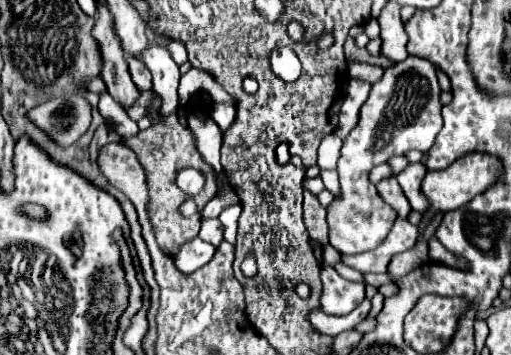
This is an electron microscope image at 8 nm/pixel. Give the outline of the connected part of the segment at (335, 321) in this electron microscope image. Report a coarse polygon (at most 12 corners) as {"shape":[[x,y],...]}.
{"shape":[[370,299],[352,313],[332,317],[310,311],[308,321],[320,333],[336,337],[354,329],[370,313]]}

